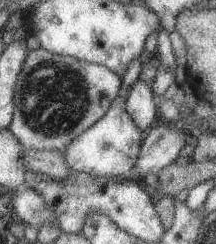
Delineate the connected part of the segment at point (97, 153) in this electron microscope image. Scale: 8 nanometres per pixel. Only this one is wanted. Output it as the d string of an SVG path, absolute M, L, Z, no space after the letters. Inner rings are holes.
M118 94L108 112L94 126L90 126L78 138L74 138L62 154L66 158L66 164L70 166L71 174L116 177L132 170L139 158L143 140L142 130L136 128L134 120L126 110L126 98L120 98Z

